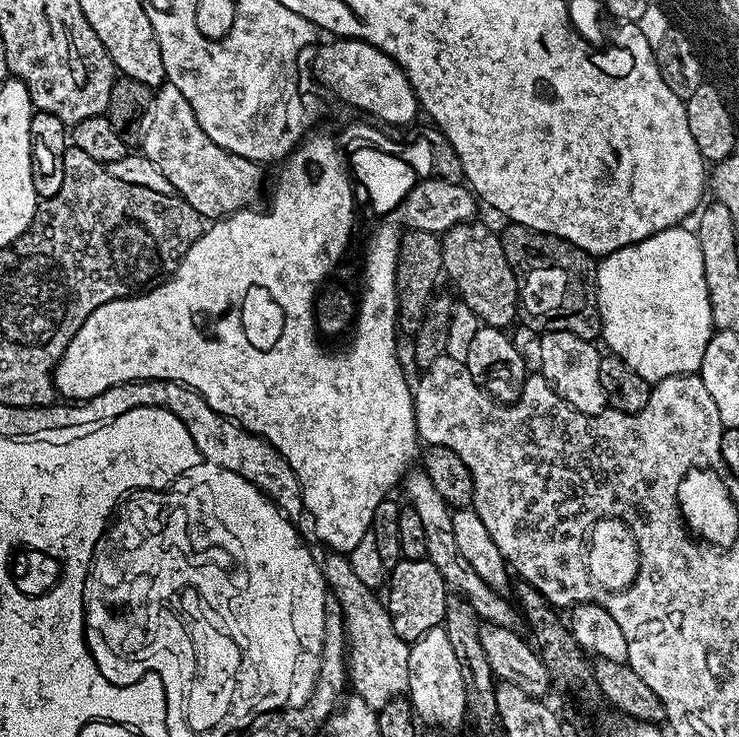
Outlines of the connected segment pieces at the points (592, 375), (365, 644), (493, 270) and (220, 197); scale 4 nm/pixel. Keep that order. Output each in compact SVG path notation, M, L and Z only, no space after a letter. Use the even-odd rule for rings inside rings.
M546 332L540 340L539 375L548 381L548 385L574 410L582 414L596 416L608 408L606 390L602 390L602 378L598 378L601 349L593 341L578 338L578 334L569 332Z
M332 552L325 561L322 562L322 569L328 590L336 597L340 604L343 627L345 629L348 655L346 662L348 665L348 678L355 692L371 708L379 711L388 702L399 699L408 688L409 682L409 650L411 645L404 639L398 637L394 631L392 619L389 616L388 607L383 599L376 598L377 593L366 586L358 574L354 573L354 568L350 566L347 555Z
M481 222L463 223L454 225L453 228L443 233L440 245L442 246L442 262L444 263L443 275L447 277L447 279L448 276L450 279L452 279L453 286L460 291L459 299L463 301L463 303L468 304L470 306L470 310L474 310L474 314L477 316L479 323L489 328L503 328L505 330L511 329L511 324L513 323L515 325L518 320L518 293L516 290L516 275L510 266L510 262L506 262L506 254L502 250L502 242L500 241L499 235L492 232L484 223Z
M164 82L155 89L142 128L142 155L150 158L170 182L173 193L181 196L198 214L215 222L233 212L251 208L260 196L265 169L250 158L242 158L218 146L202 130L186 94L178 86Z

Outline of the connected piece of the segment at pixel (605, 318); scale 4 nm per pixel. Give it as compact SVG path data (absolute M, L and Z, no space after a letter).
M688 226L662 230L642 242L611 252L596 264L596 303L603 347L611 355L622 358L634 374L646 378L653 386L671 376L699 373L706 346L714 334L702 246L695 231L684 227Z

